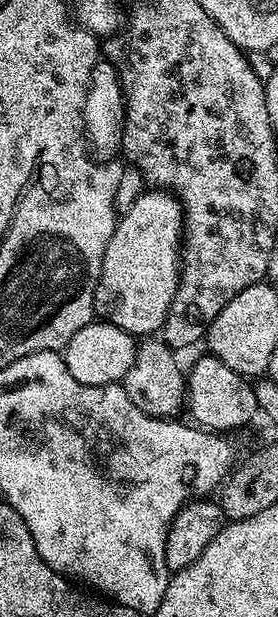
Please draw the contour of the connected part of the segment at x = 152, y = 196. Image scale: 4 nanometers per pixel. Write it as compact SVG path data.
M145 190L133 205L120 213L111 242L103 254L99 282L95 286L94 313L104 323L127 330L135 338L149 338L160 333L171 310L179 279L179 249L183 236L183 209L181 201L168 190Z

